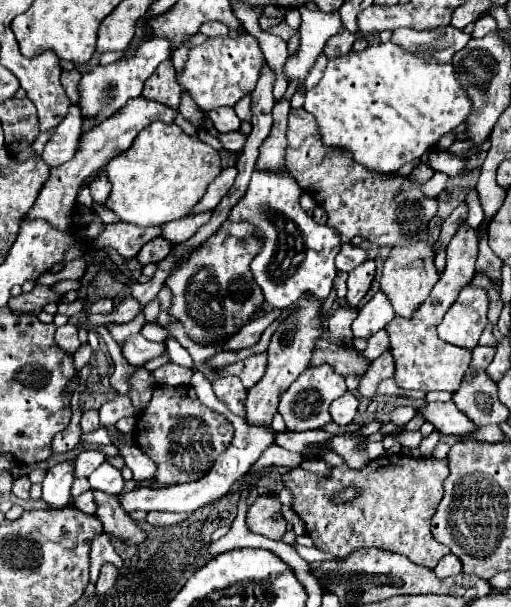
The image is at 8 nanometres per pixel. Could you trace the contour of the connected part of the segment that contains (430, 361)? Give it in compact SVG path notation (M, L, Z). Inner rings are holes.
M466 222L458 226L458 232L448 244L446 250L446 270L436 282L436 286L430 292L430 298L418 312L414 314L414 320L402 320L394 318L388 326L386 332L390 336L390 354L396 364L396 374L394 382L404 388L404 390L446 390L446 392L456 392L460 388L460 382L464 374L470 370L470 360L472 354L466 352L464 348L454 348L442 340L438 340L436 326L442 322L444 314L448 312L450 304L454 304L462 284L470 282L474 278L474 264L478 256L478 232L470 228Z

